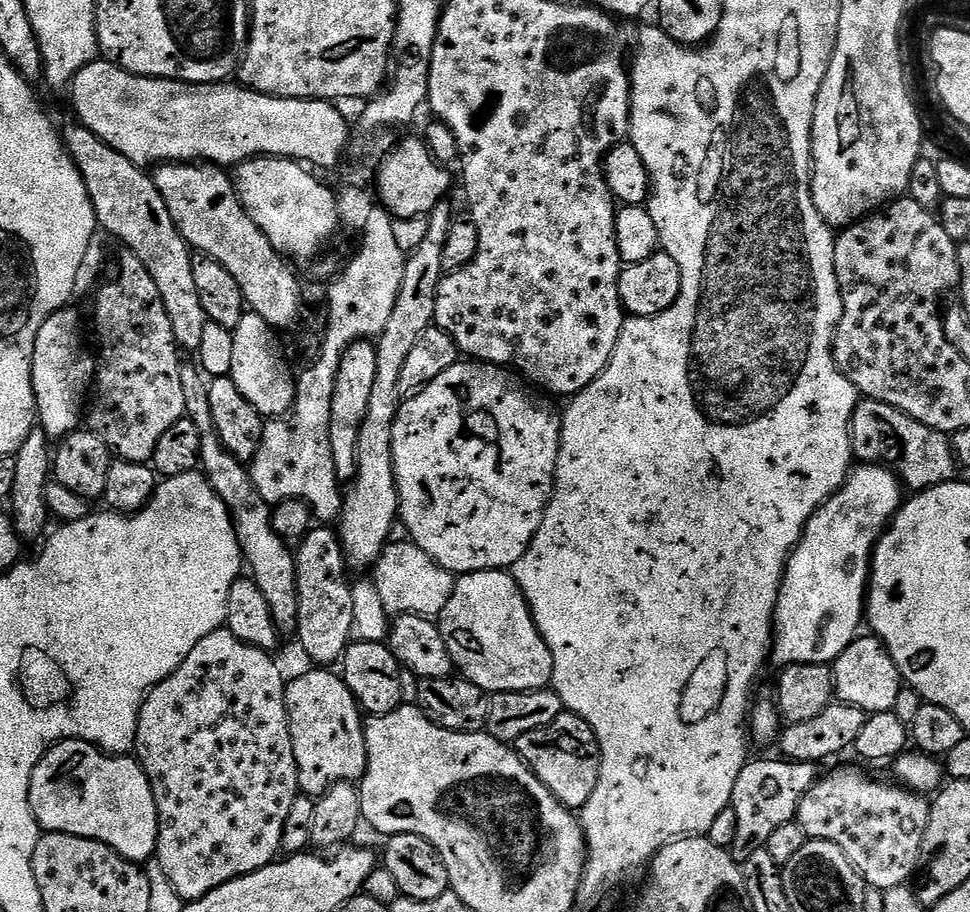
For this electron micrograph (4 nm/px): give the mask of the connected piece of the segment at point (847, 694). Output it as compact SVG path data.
M861 634L854 643L846 646L842 654L831 665L832 677L836 683L835 699L841 704L849 704L866 714L891 712L902 687L900 671L894 666L894 658L875 634Z

